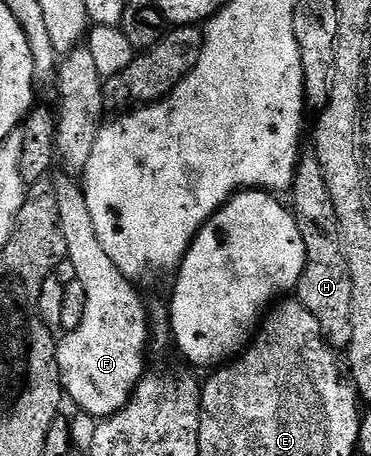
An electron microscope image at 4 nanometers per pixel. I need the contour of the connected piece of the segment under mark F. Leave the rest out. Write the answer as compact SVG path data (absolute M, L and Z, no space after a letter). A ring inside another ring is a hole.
M59 172L54 175L53 181L55 184L55 191L57 192L57 216L61 216L61 236L65 236L65 244L67 245L66 261L71 262L71 266L75 269L73 274L74 281L79 282L87 293L85 300L85 320L81 320L81 324L77 324L75 330L68 330L58 339L57 349L59 352L59 375L63 381L63 388L68 399L71 398L84 410L87 414L92 414L95 420L102 420L108 418L109 415L117 413L121 408L125 408L125 404L131 399L131 394L135 390L135 385L143 379L145 371L148 369L147 358L143 353L147 350L147 342L149 346L149 339L152 337L151 328L149 325L149 306L141 295L135 291L136 283L132 279L126 278L121 272L121 268L117 268L117 264L113 264L113 260L109 260L109 255L105 252L105 248L101 248L101 240L97 240L97 228L93 228L93 216L89 216L89 204L87 203L87 195L84 187L79 186L74 177L68 176L66 173Z

